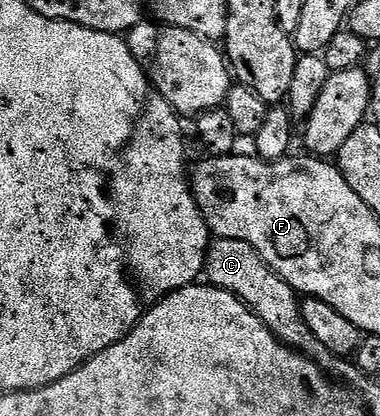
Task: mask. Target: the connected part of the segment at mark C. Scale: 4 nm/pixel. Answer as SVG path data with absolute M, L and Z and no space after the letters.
M214 238L206 248L204 265L206 265L205 281L224 292L234 294L239 302L249 306L251 311L257 314L262 325L266 326L279 342L283 342L291 350L309 356L319 364L325 363L328 352L312 336L312 332L308 332L308 326L302 319L299 295L271 272L250 244L244 244L244 240Z

